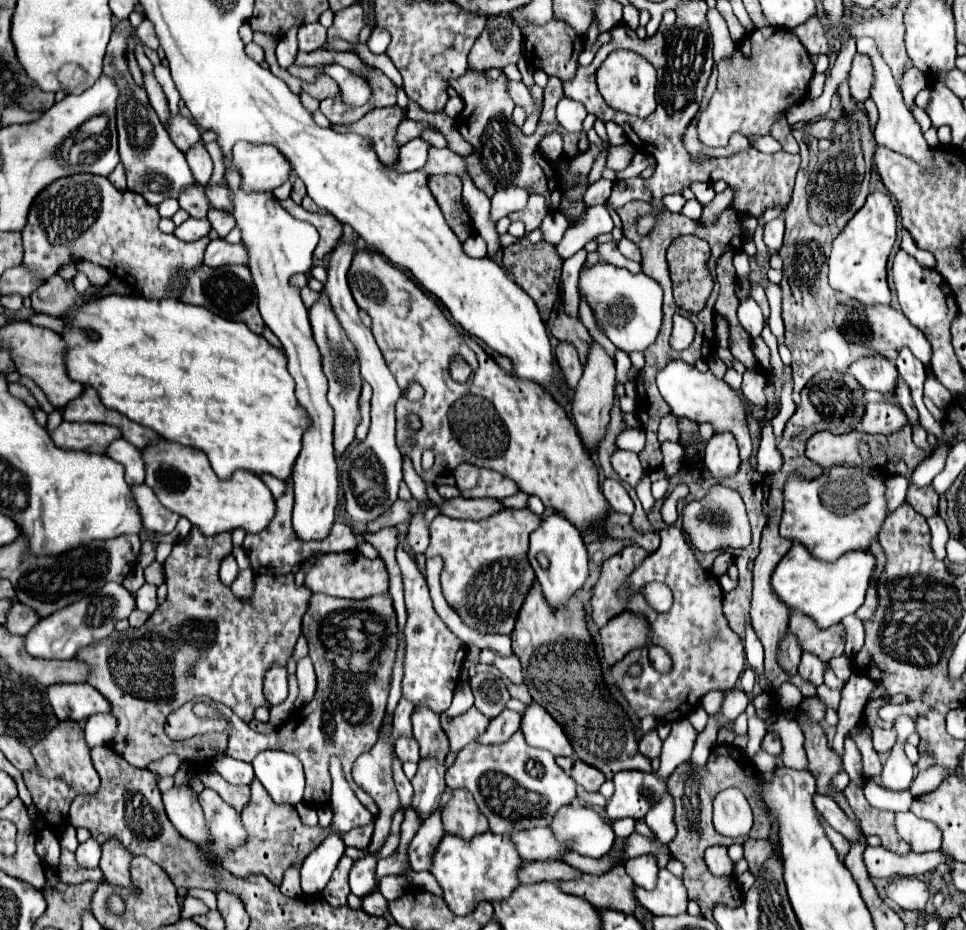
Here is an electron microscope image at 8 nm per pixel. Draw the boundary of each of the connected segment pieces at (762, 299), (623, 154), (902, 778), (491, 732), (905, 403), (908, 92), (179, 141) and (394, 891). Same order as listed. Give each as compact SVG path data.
M752 280L752 298L758 302L758 306L762 308L762 314L768 318L770 316L770 308L768 308L768 300L764 294L764 288L758 284L760 280Z
M630 144L624 146L616 146L614 150L610 150L610 154L606 156L606 166L610 170L624 170L630 164L630 158L636 154L636 150Z
M896 744L894 754L888 756L882 770L882 786L888 790L908 790L914 780L914 764L908 760L904 750Z
M504 710L500 716L490 720L490 726L486 728L484 734L480 734L476 738L476 742L478 744L498 744L498 742L504 742L520 728L520 720L522 720L522 716L518 712Z
M898 380L898 384L896 384L896 400L898 400L898 404L902 406L902 410L906 412L910 424L916 424L916 422L918 422L918 410L916 410L916 406L914 406L914 402L912 402L908 384L902 382L902 380Z
M910 68L910 70L906 70L906 74L904 74L904 80L902 80L902 92L904 92L904 100L906 100L906 104L910 106L916 97L916 94L922 90L922 88L926 88L928 86L928 80L926 80L926 76L918 70L918 68Z
M172 114L170 122L166 126L172 142L180 148L180 152L188 152L188 148L192 148L194 144L200 142L200 130L196 128L196 124L192 124L188 118L184 118L182 114Z
M384 876L380 880L378 890L384 894L384 898L388 900L396 900L400 894L404 894L410 888L406 876Z

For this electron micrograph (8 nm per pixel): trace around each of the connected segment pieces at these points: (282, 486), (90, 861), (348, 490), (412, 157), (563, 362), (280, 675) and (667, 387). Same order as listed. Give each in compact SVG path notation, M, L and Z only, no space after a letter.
M264 474L264 476L260 476L260 478L262 478L262 482L272 490L274 498L280 498L280 496L284 494L284 490L286 490L286 482L282 482L282 480L278 480L278 478L270 476L270 474Z
M88 838L86 842L82 842L76 850L76 860L80 866L84 868L96 868L100 862L100 844L96 844L96 840Z
M342 240L334 248L334 252L330 254L328 282L324 284L324 290L328 292L330 302L334 306L334 312L340 318L348 338L352 340L352 344L358 350L362 378L374 390L374 394L372 394L372 424L370 424L368 438L366 438L366 442L358 444L356 448L352 448L348 452L348 456L344 458L344 464L340 468L340 484L344 488L346 512L352 516L354 522L368 524L370 520L384 514L398 498L398 484L402 480L402 454L394 442L394 404L400 398L402 390L398 388L394 376L390 374L390 370L388 370L388 366L386 366L384 358L374 342L370 328L366 328L358 318L358 306L356 306L356 302L350 294L350 288L348 288L348 268L350 268L352 256L354 256L352 242Z
M412 138L408 144L404 144L400 148L400 158L396 162L396 166L392 166L392 170L398 172L414 172L424 168L424 164L428 162L428 150L432 148L432 144L424 138Z
M560 342L554 350L554 358L556 358L556 364L562 374L562 384L566 384L570 390L574 390L582 376L582 364L578 360L576 348L572 344Z
M286 666L284 668L270 668L264 676L264 696L272 706L282 704L288 698L288 684L286 684Z
M672 360L668 362L656 376L658 390L662 398L668 402L672 408L674 416L688 418L698 424L712 424L714 432L732 432L738 448L740 448L740 458L746 462L752 454L752 438L748 432L748 422L746 422L746 402L738 396L736 390L732 390L724 380L716 378L710 370L708 372L698 372L694 366L686 364L684 360Z

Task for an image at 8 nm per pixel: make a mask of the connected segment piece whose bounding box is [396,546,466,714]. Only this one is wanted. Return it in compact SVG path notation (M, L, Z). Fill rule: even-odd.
M398 546L396 560L404 578L404 600L406 600L406 626L404 626L404 676L402 676L402 698L414 702L414 706L428 706L436 714L442 714L450 708L456 684L460 680L460 670L466 656L466 644L456 638L442 618L436 614L430 598L426 578L416 566L416 560L408 550Z

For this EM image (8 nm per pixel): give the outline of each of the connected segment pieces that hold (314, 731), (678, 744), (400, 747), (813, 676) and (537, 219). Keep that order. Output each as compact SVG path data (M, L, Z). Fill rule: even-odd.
M314 594L310 598L308 612L302 620L302 630L308 638L308 656L314 662L318 688L316 688L316 700L310 706L312 716L300 716L296 721L288 721L282 727L270 734L261 734L248 728L246 722L242 722L230 708L224 704L208 702L208 698L198 698L176 712L168 716L166 732L174 740L192 738L196 734L206 732L226 732L228 734L228 750L226 754L232 758L240 758L244 762L252 762L254 756L262 750L282 750L290 752L300 758L306 772L306 794L304 802L314 808L324 808L328 804L328 790L330 790L330 772L328 762L332 756L338 756L344 768L346 780L350 780L350 768L354 760L368 752L380 732L382 716L386 714L386 700L382 698L382 692L390 692L390 680L392 680L392 668L394 658L398 650L398 624L396 624L396 612L392 606L390 594L384 596L370 596L364 600L348 600L348 598L334 598L326 594ZM372 640L378 640L378 648L372 646ZM356 650L362 650L362 670L360 680L358 672L354 672L352 656ZM364 658L370 662L364 666ZM206 702L212 706L218 716L214 718L200 718L194 714L194 704Z
M680 720L680 722L672 724L672 732L664 740L662 754L660 754L660 760L662 760L660 770L658 770L660 778L668 778L678 764L686 762L686 756L692 754L696 736L698 736L698 732L694 730L694 726L688 720Z
M400 736L394 744L394 750L398 754L398 758L402 762L418 762L420 754L418 754L418 742L414 738L404 738Z
M802 652L802 662L800 662L800 668L798 668L798 674L802 678L820 686L824 682L824 670L826 670L826 664L818 656Z
M532 194L530 200L528 200L528 204L526 204L526 208L520 210L520 212L510 214L508 218L510 218L510 220L520 220L520 222L524 222L526 234L530 234L532 230L540 228L542 220L544 220L544 216L546 216L548 212L550 212L550 210L548 210L546 204L544 204L544 196Z

